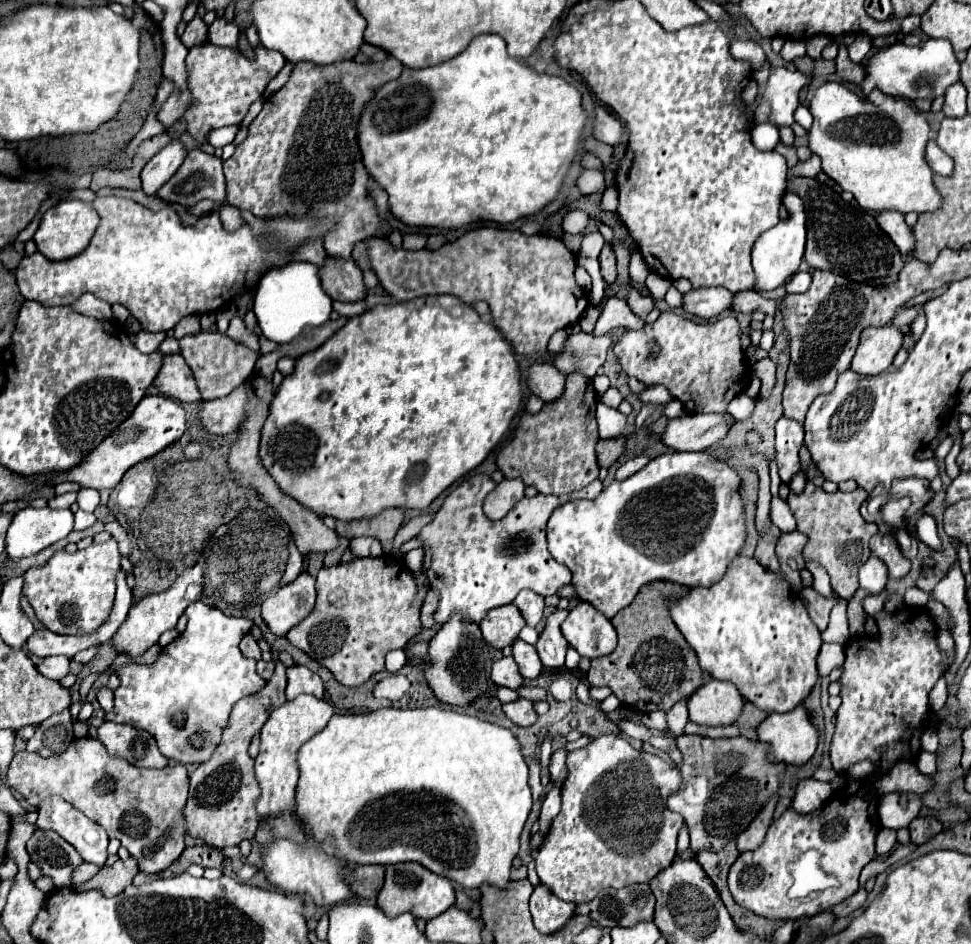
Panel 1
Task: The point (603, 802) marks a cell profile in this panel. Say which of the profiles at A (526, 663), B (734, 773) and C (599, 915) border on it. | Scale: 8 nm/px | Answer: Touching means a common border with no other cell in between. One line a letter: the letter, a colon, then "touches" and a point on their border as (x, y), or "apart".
A: apart
B: touches (675, 793)
C: touches (611, 887)

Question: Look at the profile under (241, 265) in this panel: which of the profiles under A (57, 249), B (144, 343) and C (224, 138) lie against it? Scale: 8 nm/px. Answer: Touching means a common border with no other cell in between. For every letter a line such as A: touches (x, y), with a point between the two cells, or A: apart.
A: touches (81, 251)
B: touches (153, 332)
C: apart

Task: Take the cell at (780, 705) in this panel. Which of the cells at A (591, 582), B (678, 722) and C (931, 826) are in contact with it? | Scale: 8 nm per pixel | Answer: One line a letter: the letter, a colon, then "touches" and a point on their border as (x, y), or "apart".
A: touches (721, 577)
B: apart
C: apart

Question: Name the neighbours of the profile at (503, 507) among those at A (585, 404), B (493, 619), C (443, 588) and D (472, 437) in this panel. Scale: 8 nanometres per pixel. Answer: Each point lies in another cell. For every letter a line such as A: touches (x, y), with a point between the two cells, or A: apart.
A: touches (517, 477)
B: apart
C: touches (501, 517)
D: apart

